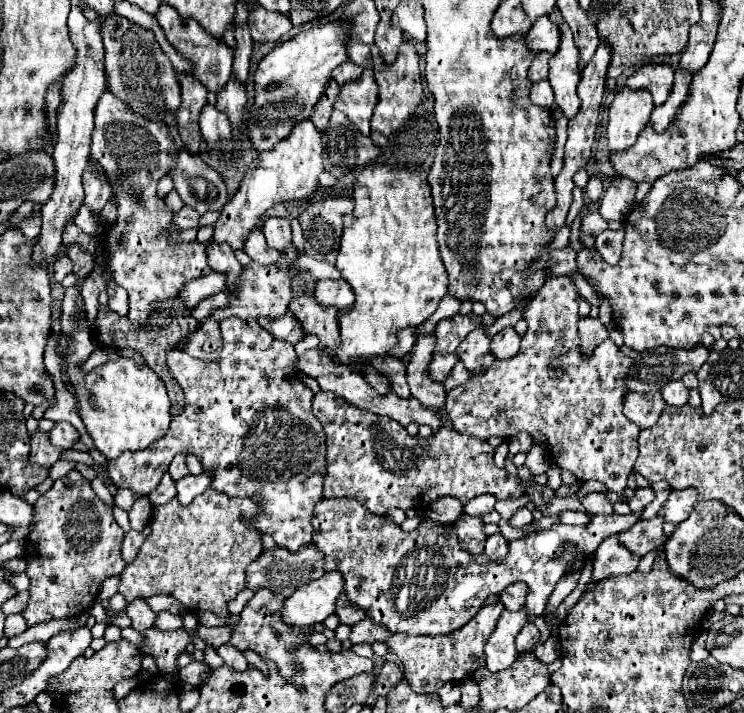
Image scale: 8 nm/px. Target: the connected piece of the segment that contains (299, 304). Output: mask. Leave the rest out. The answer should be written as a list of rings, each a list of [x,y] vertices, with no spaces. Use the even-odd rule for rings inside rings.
[[[301,280],[293,282],[295,298],[289,304],[289,310],[303,326],[303,334],[313,334],[319,338],[319,348],[337,348],[339,346],[339,324],[337,324],[337,308],[325,308],[317,304],[315,296],[305,294],[301,290]]]

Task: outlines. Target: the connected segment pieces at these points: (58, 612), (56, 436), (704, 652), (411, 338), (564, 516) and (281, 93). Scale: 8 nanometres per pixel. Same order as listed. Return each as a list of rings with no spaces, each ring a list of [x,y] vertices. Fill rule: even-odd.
[[[77,470],[59,478],[33,508],[37,522],[27,536],[25,550],[25,558],[29,562],[27,576],[31,578],[31,598],[23,618],[29,626],[53,618],[77,616],[89,610],[99,594],[101,582],[111,576],[119,576],[127,566],[121,558],[123,530],[117,526],[113,510],[97,498],[89,480],[85,480]]]
[[[57,422],[49,434],[51,434],[51,442],[61,450],[71,450],[73,444],[79,440],[79,432],[69,422]]]
[[[700,632],[698,636],[696,636],[696,643],[692,643],[691,651],[690,651],[690,658],[694,662],[702,662],[705,660],[709,655],[710,652],[706,648],[706,641],[707,632]]]
[[[403,328],[403,332],[399,332],[399,344],[391,350],[391,356],[403,360],[411,348],[415,344],[415,328]]]
[[[564,511],[559,514],[558,524],[586,525],[590,517],[584,512]]]
[[[329,22],[325,26],[313,26],[299,32],[295,38],[283,42],[273,52],[269,52],[257,66],[253,76],[255,100],[249,110],[247,136],[255,150],[271,150],[277,142],[289,136],[291,128],[311,116],[313,106],[327,88],[331,70],[347,62],[347,22]]]

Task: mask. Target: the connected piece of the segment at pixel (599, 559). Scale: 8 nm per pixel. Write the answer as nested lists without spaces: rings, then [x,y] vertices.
[[[611,536],[603,540],[603,544],[595,552],[593,560],[593,574],[589,588],[595,588],[597,582],[609,578],[609,576],[621,576],[621,574],[631,574],[639,564],[639,558],[631,554],[623,544],[619,544],[617,536]]]

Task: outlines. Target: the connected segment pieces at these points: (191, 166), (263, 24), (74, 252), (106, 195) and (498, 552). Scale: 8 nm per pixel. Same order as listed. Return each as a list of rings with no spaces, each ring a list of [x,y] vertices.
[[[181,148],[179,160],[169,176],[173,178],[173,188],[181,200],[199,214],[221,210],[227,204],[227,190],[221,176],[209,168],[199,154],[191,156],[191,152]]]
[[[253,8],[249,12],[251,38],[255,42],[277,42],[291,30],[291,20],[285,14],[269,12],[265,8]]]
[[[77,244],[67,246],[67,256],[73,260],[73,274],[77,278],[87,278],[93,270],[93,256]]]
[[[87,168],[85,174],[83,174],[83,188],[85,188],[83,204],[97,218],[101,214],[101,210],[105,208],[105,204],[111,200],[111,188],[109,188],[105,176],[91,172],[91,168]]]
[[[501,532],[493,534],[487,538],[487,544],[485,544],[485,554],[493,560],[499,560],[507,554],[507,540],[501,536]]]

